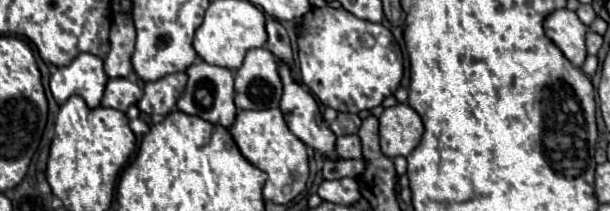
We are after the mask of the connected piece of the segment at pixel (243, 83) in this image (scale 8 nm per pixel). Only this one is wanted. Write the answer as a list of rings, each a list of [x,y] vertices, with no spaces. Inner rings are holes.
[[[250,49],[244,57],[242,67],[234,73],[236,83],[236,97],[234,103],[238,109],[272,109],[278,107],[282,99],[282,79],[278,75],[278,59],[268,49]]]

